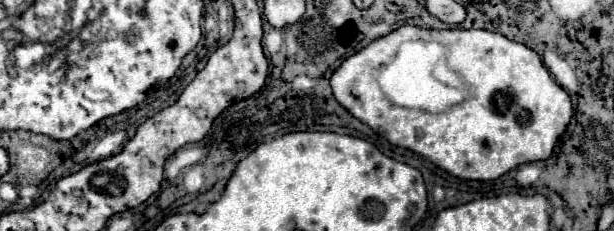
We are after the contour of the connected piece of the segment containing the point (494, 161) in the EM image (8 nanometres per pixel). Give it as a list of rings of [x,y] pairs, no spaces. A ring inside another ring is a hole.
[[[405,24],[343,60],[329,82],[335,100],[357,120],[371,126],[393,146],[413,150],[429,158],[441,170],[463,180],[495,180],[519,164],[549,158],[573,116],[573,104],[567,92],[553,82],[539,54],[525,44],[489,30],[425,30]],[[409,40],[451,46],[447,60],[441,60],[433,70],[435,78],[449,86],[463,86],[457,76],[461,74],[473,90],[463,106],[437,114],[437,138],[435,122],[425,126],[423,116],[427,114],[393,106],[377,86],[379,66],[391,62],[399,46]]]

